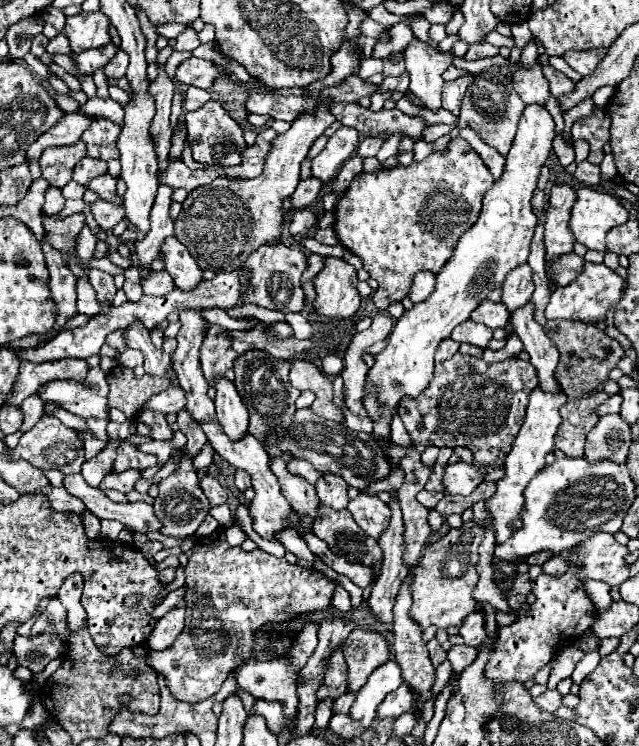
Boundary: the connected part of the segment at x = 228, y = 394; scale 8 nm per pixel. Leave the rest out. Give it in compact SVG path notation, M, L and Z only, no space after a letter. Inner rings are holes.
M226 379L216 381L216 411L218 411L218 421L224 429L224 433L232 439L238 441L248 433L248 411L242 403L242 397L238 395L234 383Z

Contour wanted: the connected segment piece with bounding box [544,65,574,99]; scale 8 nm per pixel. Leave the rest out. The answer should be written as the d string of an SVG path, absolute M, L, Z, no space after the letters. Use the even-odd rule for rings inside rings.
M550 65L544 67L544 75L546 75L548 81L550 81L550 93L552 93L554 97L560 99L562 95L570 95L570 91L574 91L574 81L568 79L564 73L552 69Z

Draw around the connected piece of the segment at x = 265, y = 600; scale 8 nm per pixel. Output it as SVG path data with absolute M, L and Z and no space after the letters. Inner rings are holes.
M218 527L212 535L196 541L190 561L184 567L186 571L186 625L178 643L162 651L150 651L148 663L166 677L166 685L174 699L184 703L200 703L212 695L216 695L228 677L242 659L250 659L252 653L252 635L266 621L286 621L300 613L312 613L326 609L332 601L334 583L328 581L322 573L314 573L300 565L292 565L286 559L278 559L262 549L254 549L250 553L242 551L242 547L230 547L224 537L224 527Z

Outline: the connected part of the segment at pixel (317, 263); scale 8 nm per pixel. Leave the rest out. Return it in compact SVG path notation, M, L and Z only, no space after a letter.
M310 255L308 257L308 267L306 267L306 273L302 273L302 283L308 283L312 281L312 277L316 277L316 273L322 269L322 257L320 255Z

